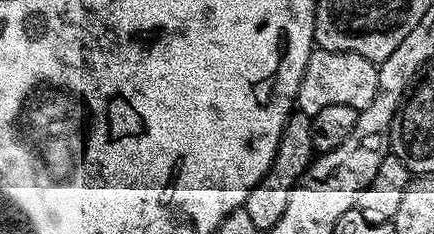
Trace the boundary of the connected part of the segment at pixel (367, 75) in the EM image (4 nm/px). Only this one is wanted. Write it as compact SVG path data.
M315 47L308 58L308 66L300 82L296 101L297 111L308 117L314 117L324 106L344 103L356 109L364 109L376 96L378 89L378 64L351 52L333 52Z

